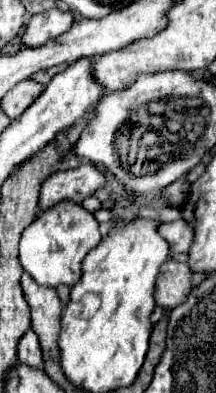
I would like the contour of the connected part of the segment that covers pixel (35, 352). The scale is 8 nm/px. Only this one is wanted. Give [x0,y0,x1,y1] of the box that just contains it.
[18,330,44,368]

